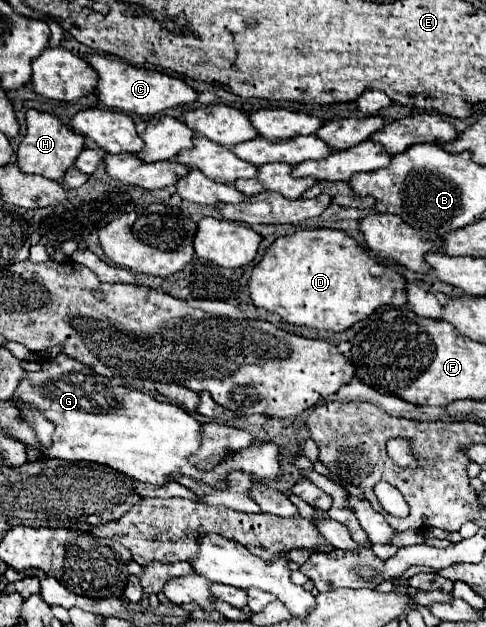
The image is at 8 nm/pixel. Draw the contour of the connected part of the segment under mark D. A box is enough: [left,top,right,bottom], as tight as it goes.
[249,229,407,331]

